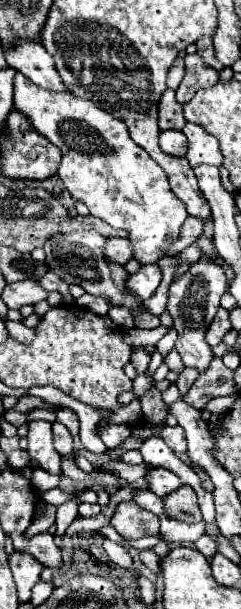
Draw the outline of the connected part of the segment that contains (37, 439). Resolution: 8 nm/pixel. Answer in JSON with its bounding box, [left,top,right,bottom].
[27,420,61,474]

